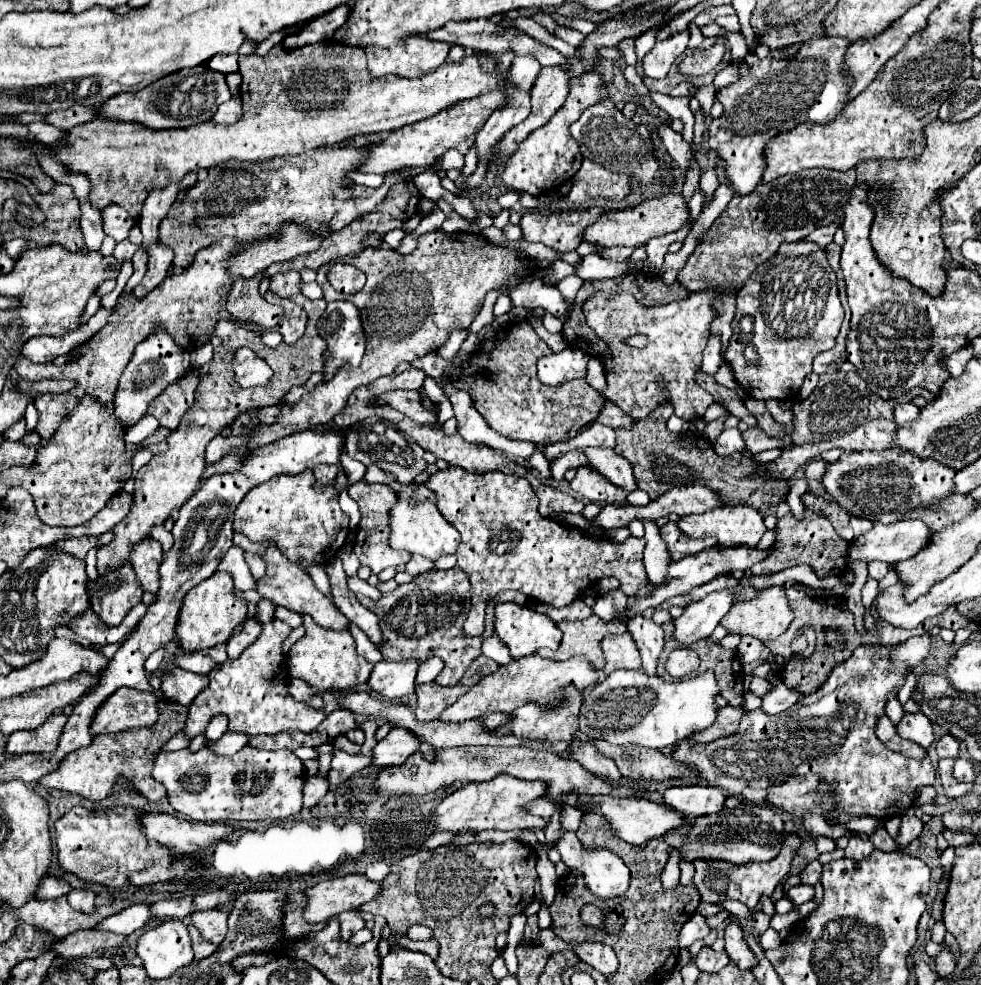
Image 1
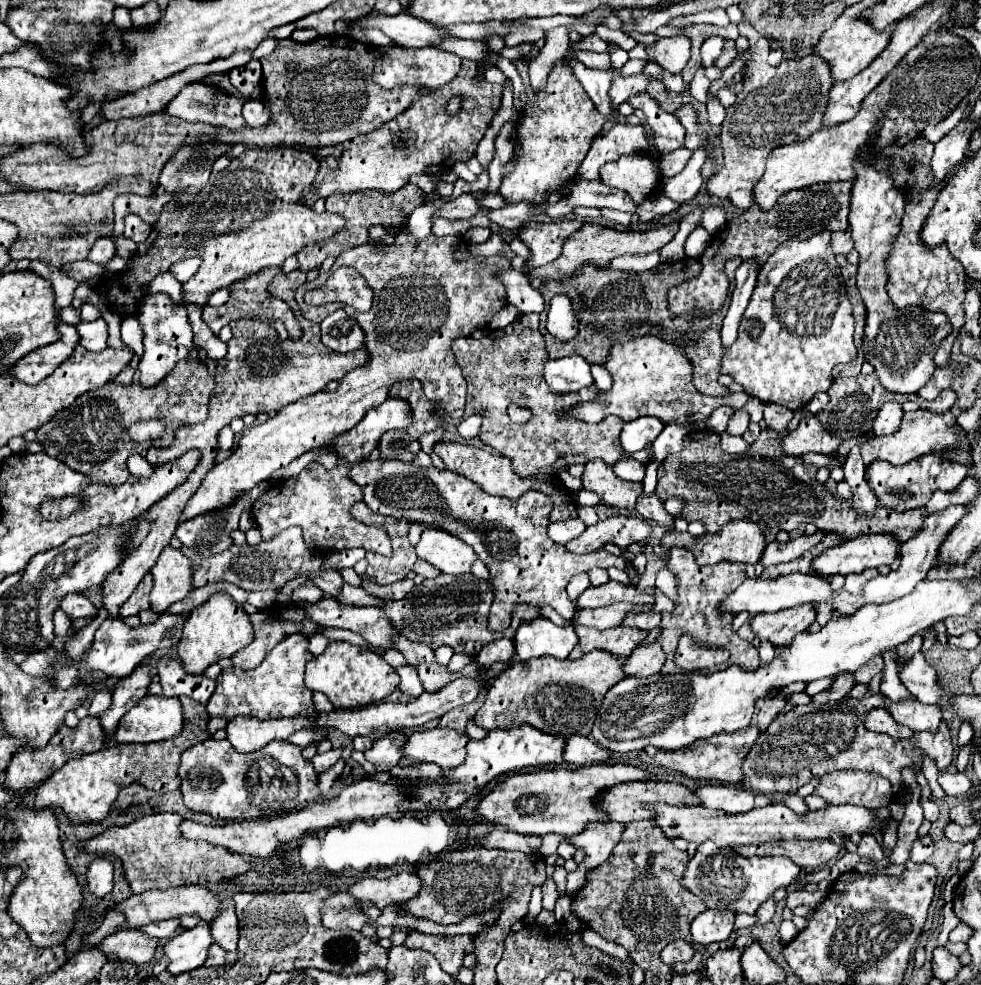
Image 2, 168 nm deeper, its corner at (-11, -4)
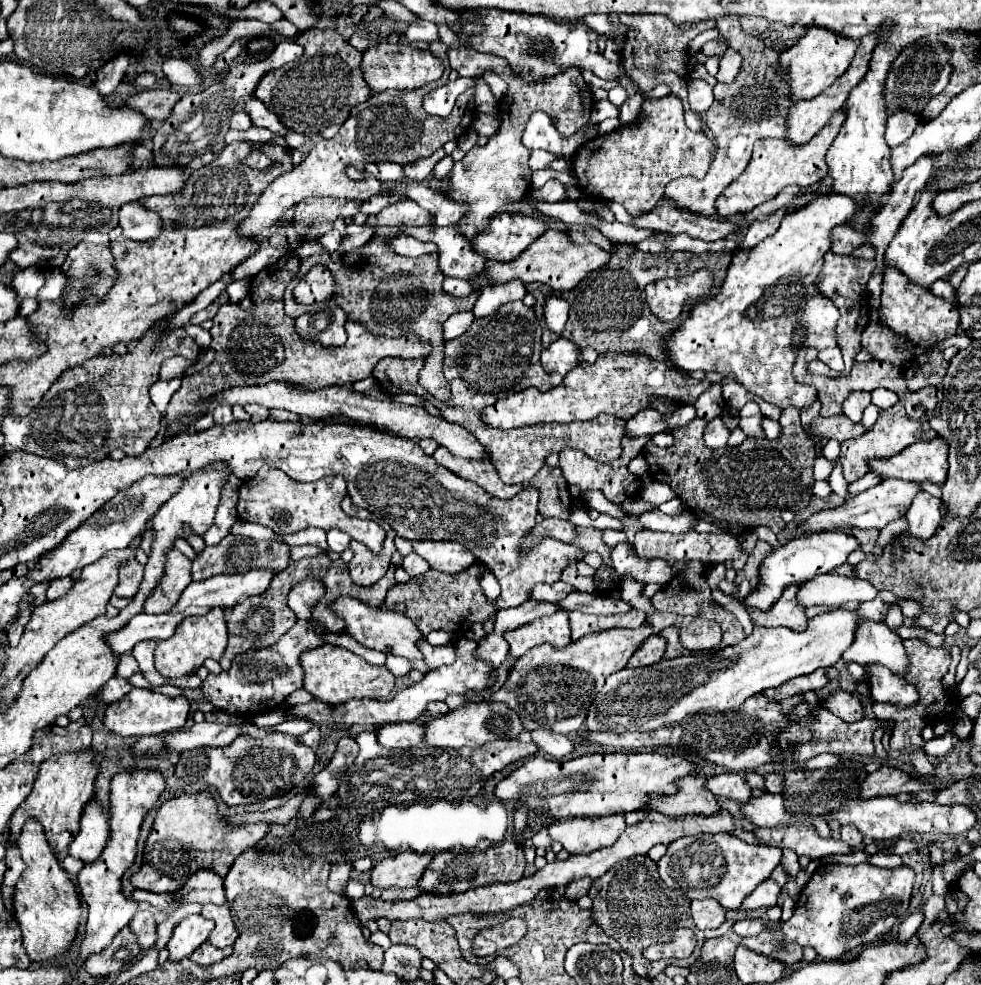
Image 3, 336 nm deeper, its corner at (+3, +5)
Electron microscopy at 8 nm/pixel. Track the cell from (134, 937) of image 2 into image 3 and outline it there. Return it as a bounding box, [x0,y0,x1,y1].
[128,911,156,949]

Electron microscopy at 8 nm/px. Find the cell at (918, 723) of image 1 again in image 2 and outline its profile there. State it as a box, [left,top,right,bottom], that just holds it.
[888,700,942,732]

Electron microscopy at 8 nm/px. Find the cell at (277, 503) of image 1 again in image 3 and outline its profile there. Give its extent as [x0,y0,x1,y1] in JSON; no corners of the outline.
[238,467,384,555]

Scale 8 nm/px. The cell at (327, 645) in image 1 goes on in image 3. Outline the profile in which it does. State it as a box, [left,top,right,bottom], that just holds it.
[300,645,394,703]

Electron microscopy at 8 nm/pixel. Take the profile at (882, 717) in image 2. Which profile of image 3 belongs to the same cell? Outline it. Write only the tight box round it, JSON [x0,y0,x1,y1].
[824,691,864,723]

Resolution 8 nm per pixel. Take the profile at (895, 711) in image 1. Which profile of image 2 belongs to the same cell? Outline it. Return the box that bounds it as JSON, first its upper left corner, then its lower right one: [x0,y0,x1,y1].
[896,636,922,658]

